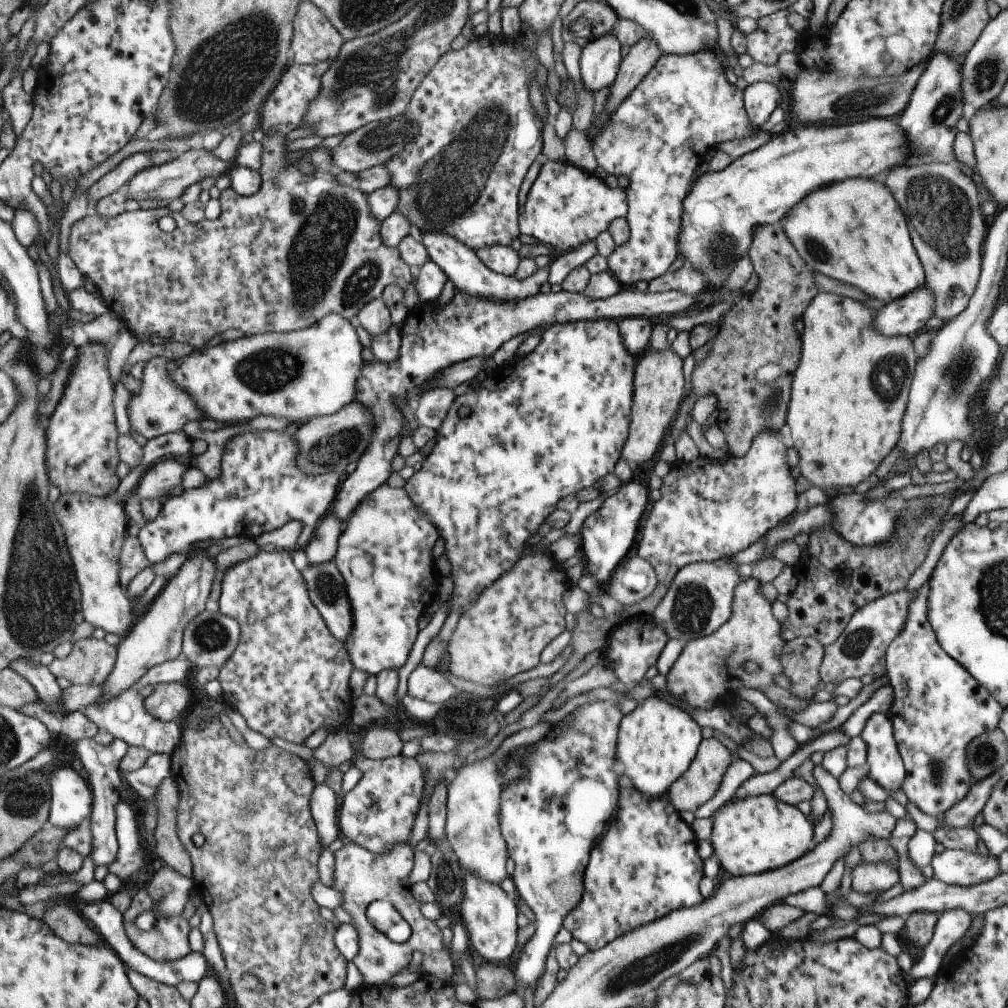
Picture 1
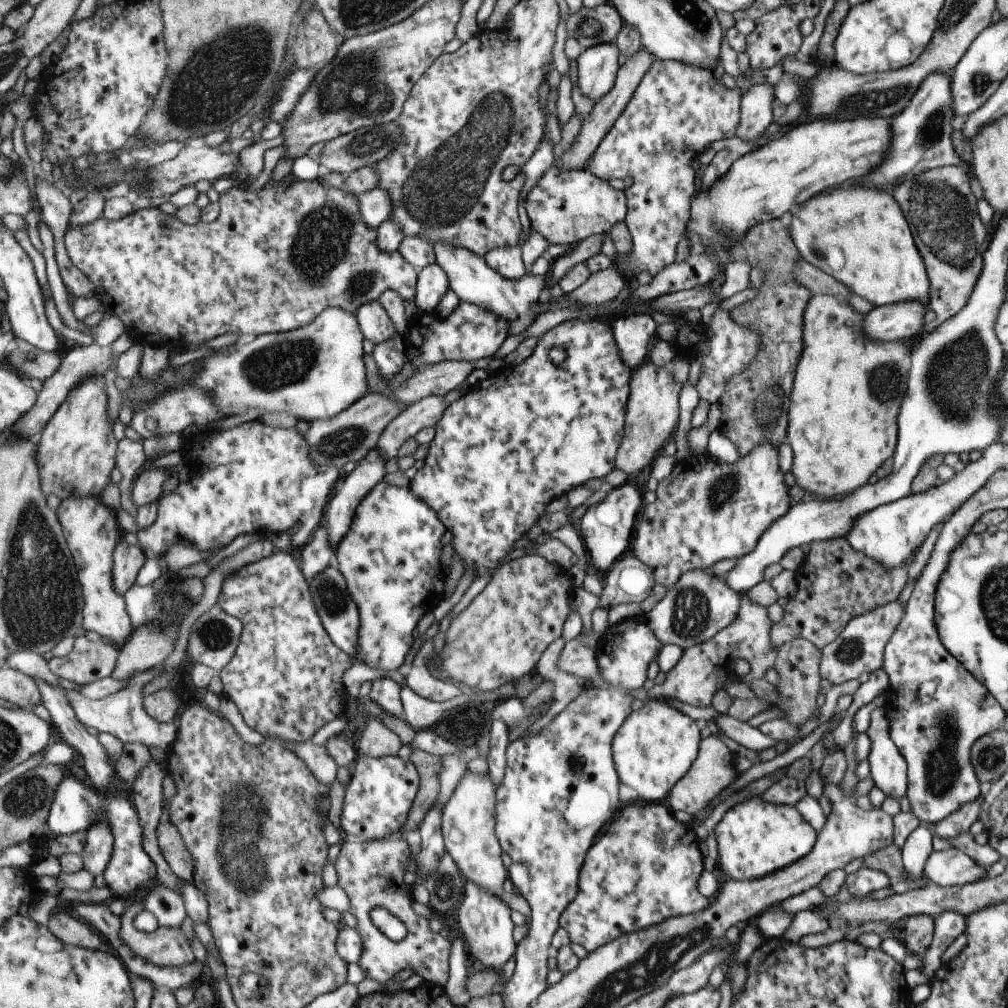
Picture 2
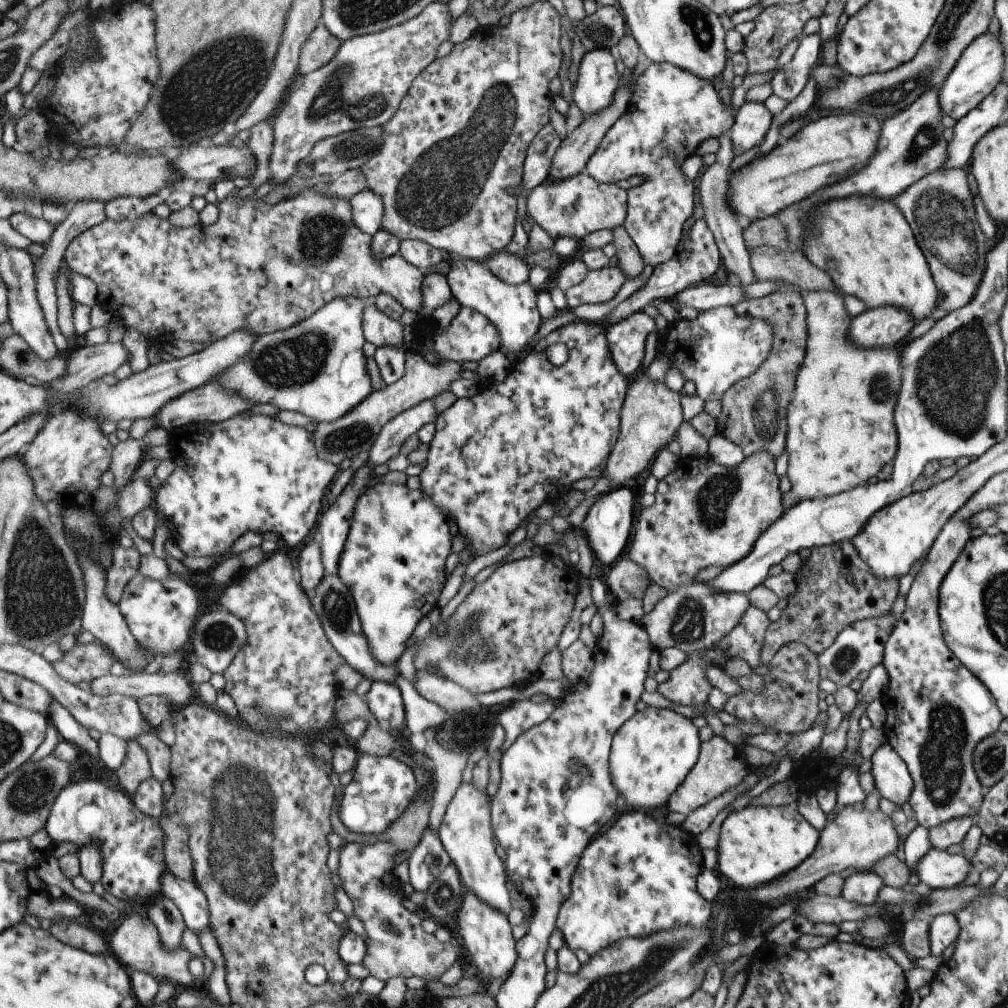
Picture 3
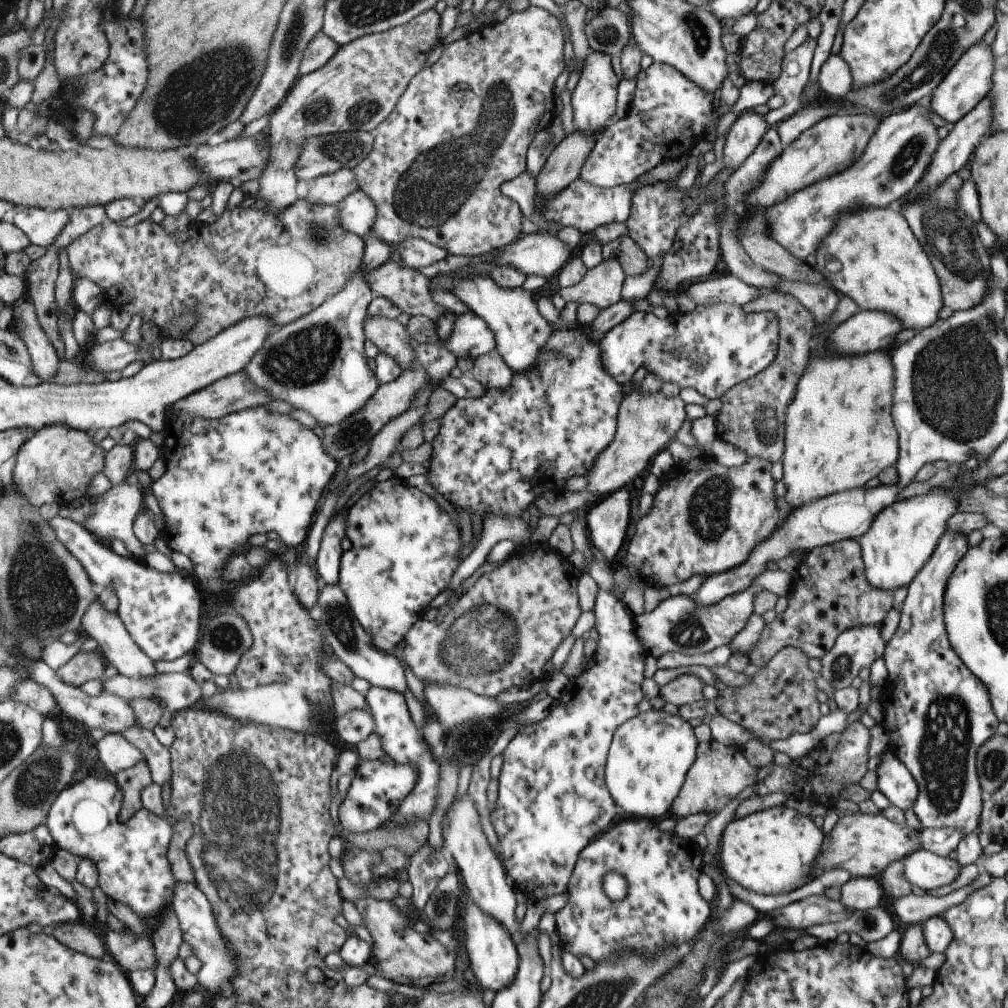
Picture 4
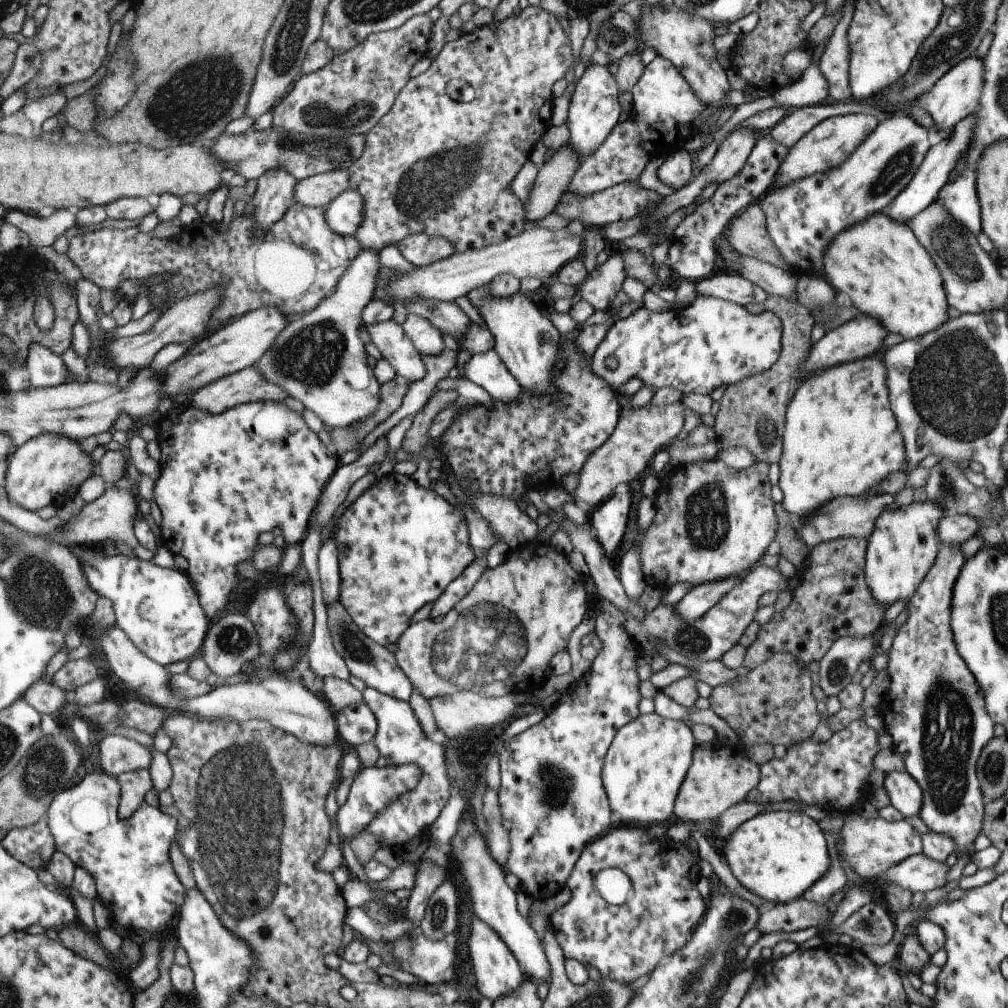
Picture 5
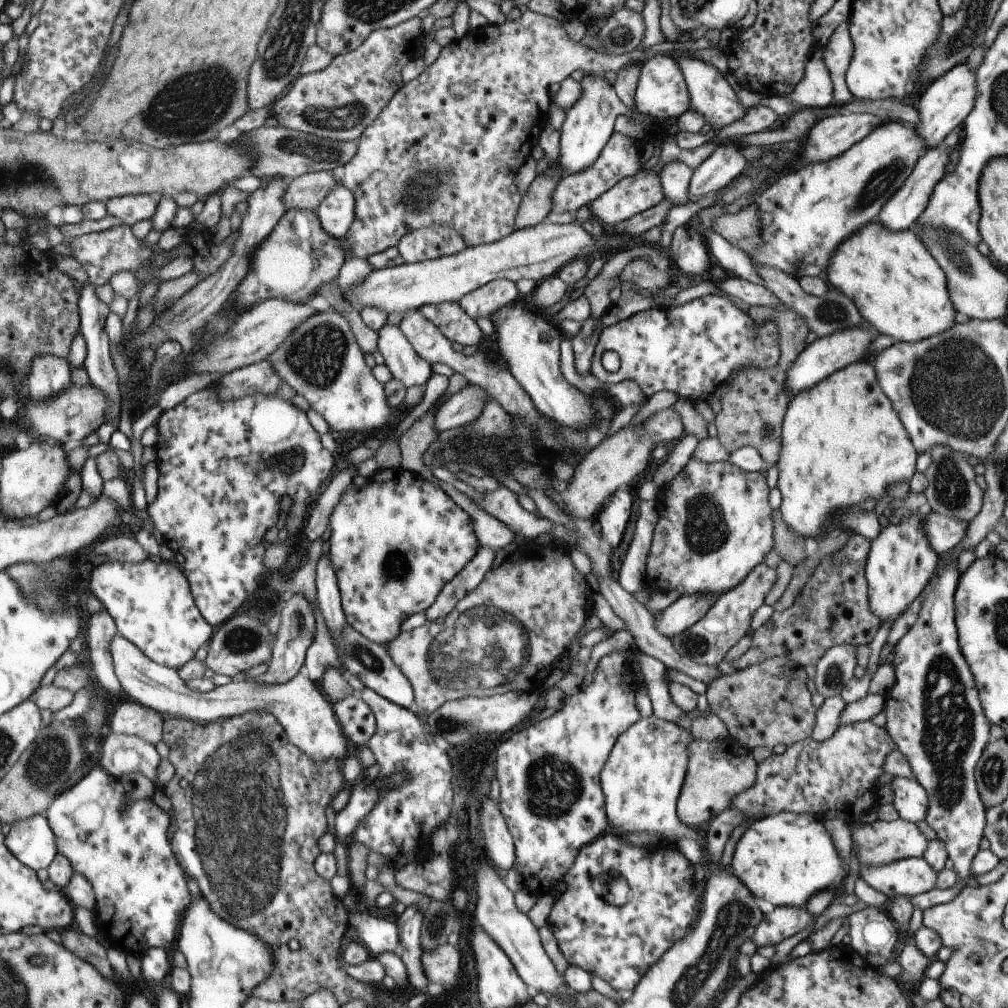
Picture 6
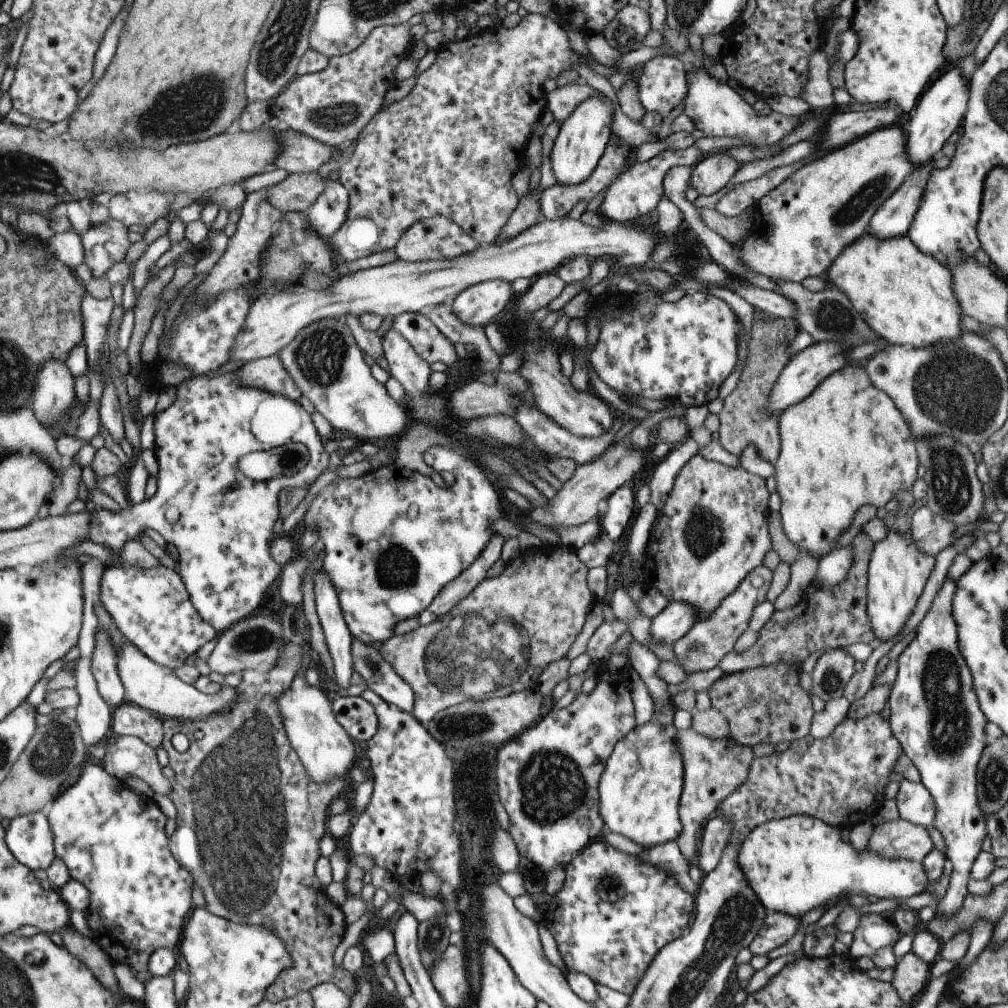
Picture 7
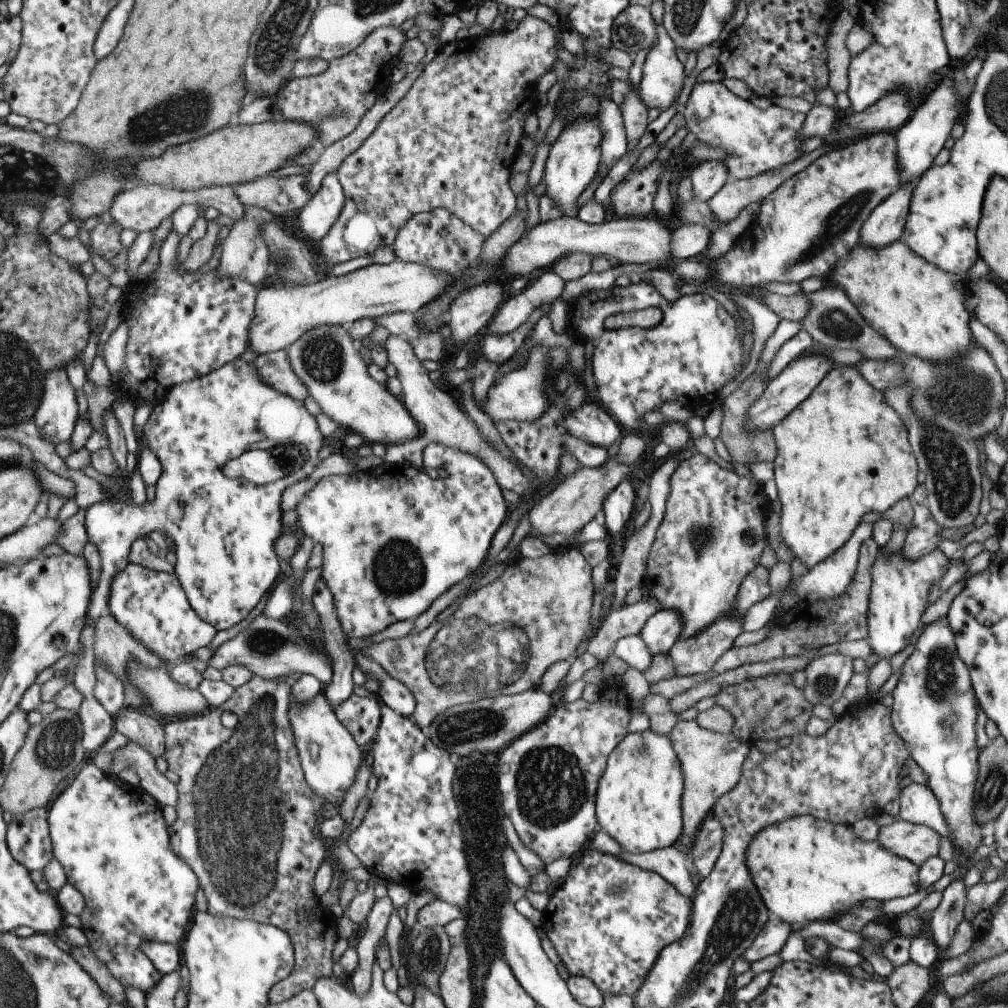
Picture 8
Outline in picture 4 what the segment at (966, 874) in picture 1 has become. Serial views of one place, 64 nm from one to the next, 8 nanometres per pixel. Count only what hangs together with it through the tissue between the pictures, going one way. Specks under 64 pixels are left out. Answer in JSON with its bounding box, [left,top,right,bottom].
[903,849,961,890]

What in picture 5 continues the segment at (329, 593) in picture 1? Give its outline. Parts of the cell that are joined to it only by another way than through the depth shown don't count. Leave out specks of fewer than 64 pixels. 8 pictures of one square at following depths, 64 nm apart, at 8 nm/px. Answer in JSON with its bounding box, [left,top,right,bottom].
[325,598,411,702]

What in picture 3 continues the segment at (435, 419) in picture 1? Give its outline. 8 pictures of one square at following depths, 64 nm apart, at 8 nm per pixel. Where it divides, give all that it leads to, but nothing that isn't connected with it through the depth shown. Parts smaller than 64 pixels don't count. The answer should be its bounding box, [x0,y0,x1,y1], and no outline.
[366,399,436,466]

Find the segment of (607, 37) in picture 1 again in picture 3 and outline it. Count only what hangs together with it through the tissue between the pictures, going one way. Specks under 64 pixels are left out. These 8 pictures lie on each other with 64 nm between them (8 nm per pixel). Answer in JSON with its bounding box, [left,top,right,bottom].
[572,48,617,119]

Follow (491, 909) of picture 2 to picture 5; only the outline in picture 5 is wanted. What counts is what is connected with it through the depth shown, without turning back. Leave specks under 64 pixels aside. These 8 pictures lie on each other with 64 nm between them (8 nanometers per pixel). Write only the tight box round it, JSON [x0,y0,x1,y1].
[467,914,523,1003]

